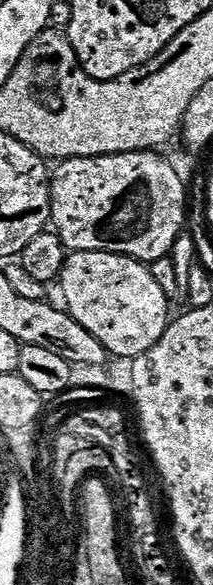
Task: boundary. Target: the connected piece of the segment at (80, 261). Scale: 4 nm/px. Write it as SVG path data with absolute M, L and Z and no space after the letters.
M77 250L67 255L63 273L57 279L57 286L63 289L63 298L67 301L66 309L77 315L79 323L107 349L108 355L134 360L157 345L168 328L167 294L147 270L150 269L135 258L104 250Z

